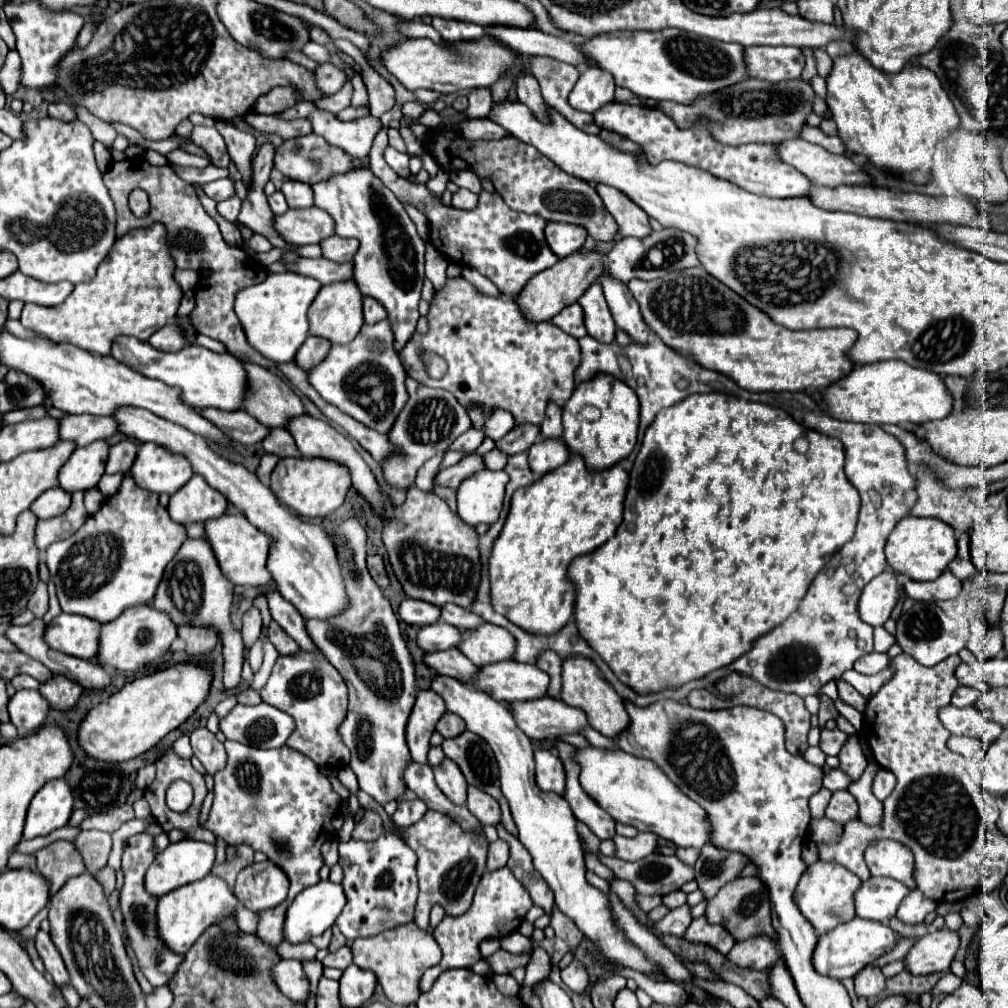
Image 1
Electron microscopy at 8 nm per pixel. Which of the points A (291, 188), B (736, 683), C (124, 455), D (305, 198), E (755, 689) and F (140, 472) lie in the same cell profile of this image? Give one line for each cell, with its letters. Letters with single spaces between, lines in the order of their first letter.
A D
B E
C
F

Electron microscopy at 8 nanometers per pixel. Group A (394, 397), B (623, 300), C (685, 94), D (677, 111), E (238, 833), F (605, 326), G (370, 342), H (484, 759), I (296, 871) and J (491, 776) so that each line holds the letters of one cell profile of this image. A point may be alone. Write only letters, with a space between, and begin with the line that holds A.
A G
B
C
D
E I
F
H J

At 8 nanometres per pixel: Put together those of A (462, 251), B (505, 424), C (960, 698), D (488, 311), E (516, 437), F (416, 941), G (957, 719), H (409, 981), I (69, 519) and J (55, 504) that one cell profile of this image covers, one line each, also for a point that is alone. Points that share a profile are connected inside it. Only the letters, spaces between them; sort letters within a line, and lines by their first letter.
A
B
C
D
E
F H
G
I
J

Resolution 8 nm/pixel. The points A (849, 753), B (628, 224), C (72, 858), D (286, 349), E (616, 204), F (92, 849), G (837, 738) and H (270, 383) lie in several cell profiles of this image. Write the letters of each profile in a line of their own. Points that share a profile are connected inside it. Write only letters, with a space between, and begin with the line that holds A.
A
B E
C
D
F
G
H

